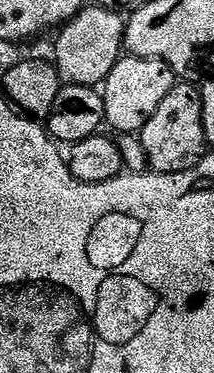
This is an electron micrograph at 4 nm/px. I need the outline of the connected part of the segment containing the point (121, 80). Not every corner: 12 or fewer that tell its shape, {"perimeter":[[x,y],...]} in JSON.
{"perimeter":[[121,56],[102,86],[104,120],[139,134],[178,78],[156,57]]}

